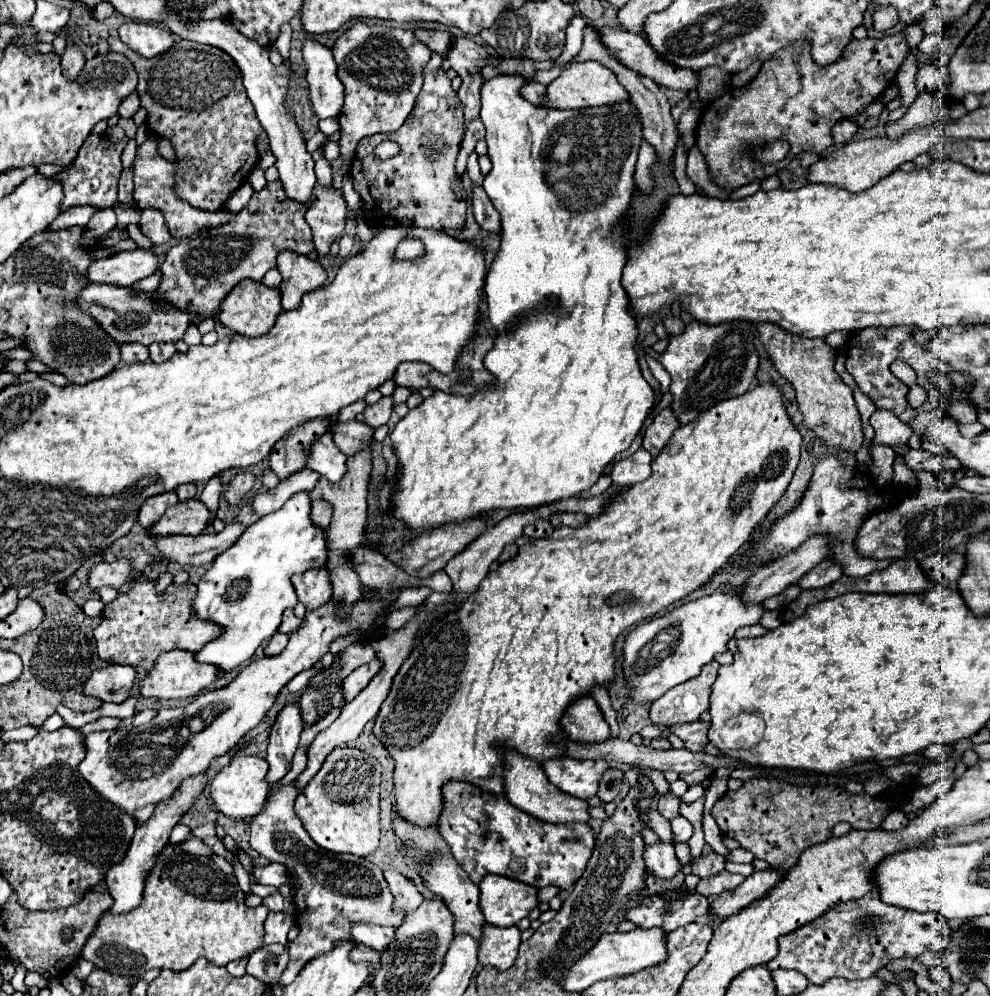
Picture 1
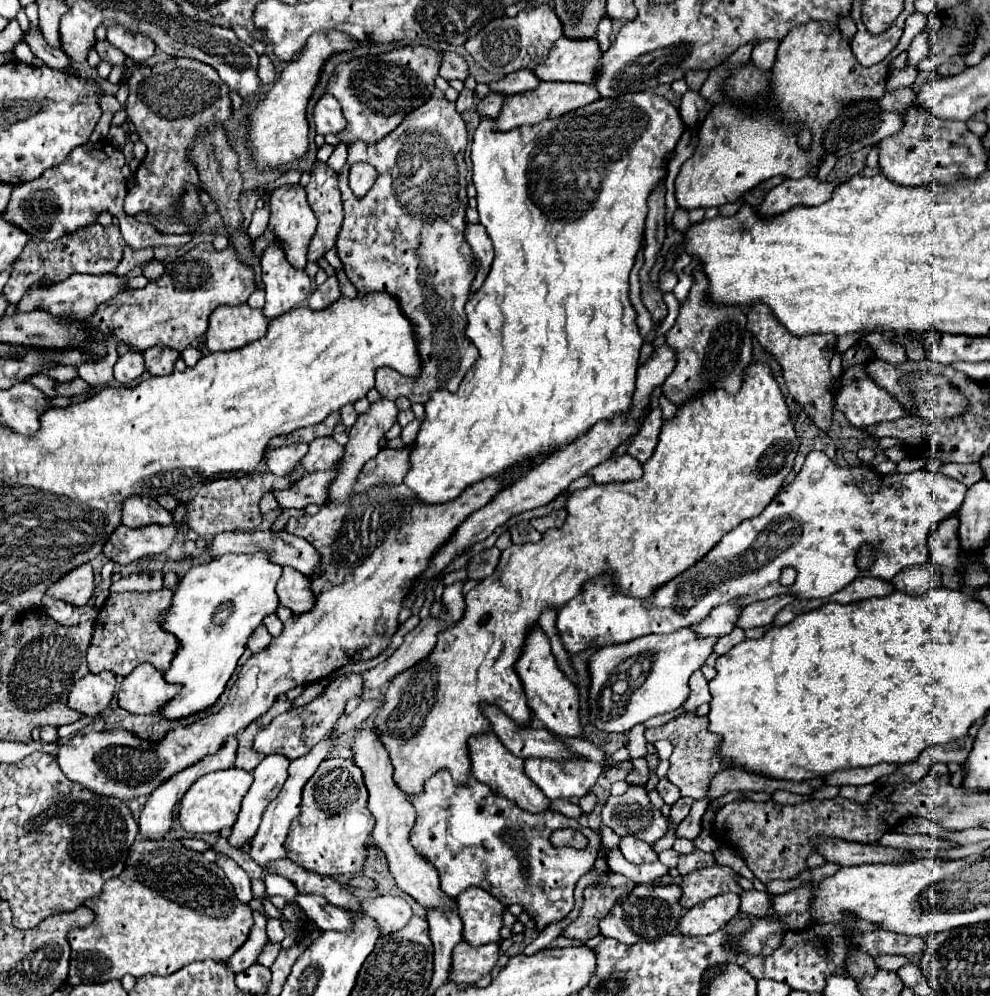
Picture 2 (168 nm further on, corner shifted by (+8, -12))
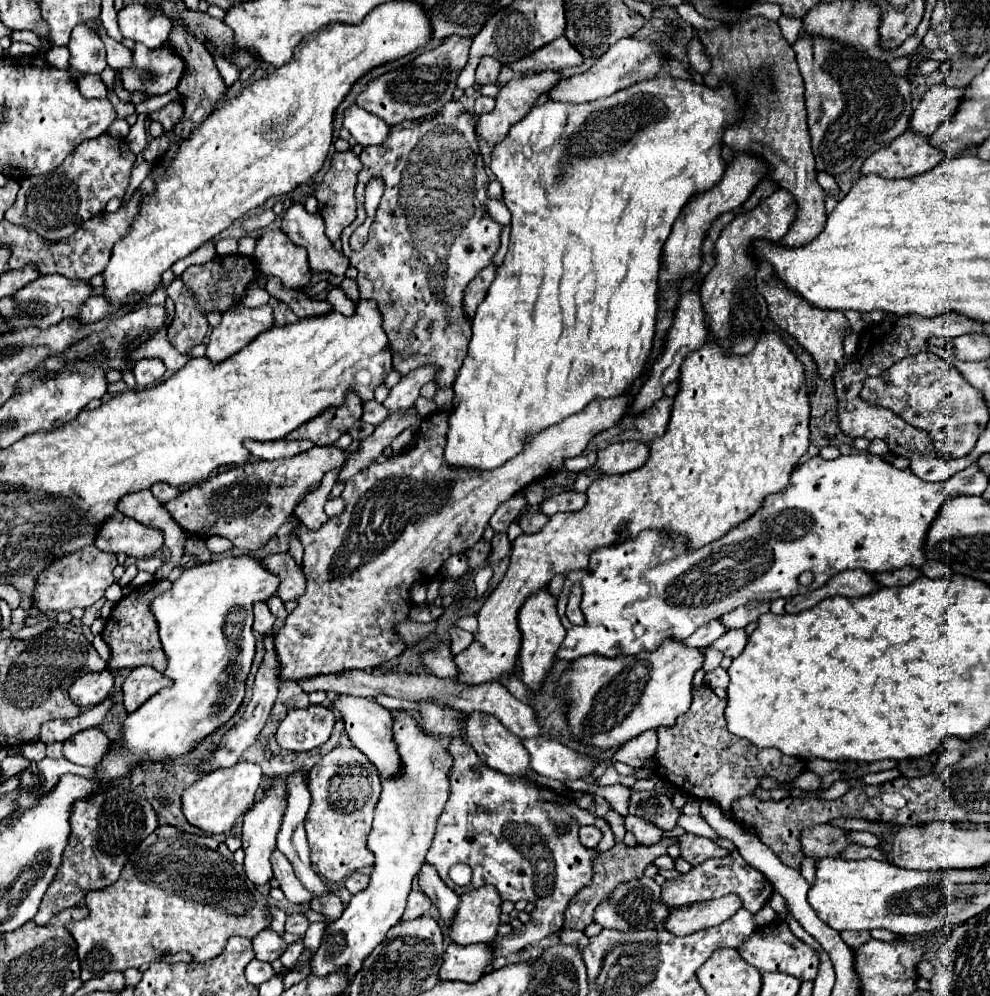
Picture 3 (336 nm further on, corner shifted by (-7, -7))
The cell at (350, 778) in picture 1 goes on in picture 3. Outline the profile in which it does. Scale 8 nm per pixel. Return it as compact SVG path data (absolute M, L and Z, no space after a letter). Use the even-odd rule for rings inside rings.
M336 747L326 753L310 771L312 805L306 815L310 861L328 881L342 881L374 863L366 839L372 831L374 807L380 799L380 777L376 767L358 749Z

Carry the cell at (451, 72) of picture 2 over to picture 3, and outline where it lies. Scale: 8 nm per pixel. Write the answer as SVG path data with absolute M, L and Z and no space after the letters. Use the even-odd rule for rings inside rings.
M492 57L480 59L478 69L476 69L476 81L478 81L480 85L496 83L496 77L498 77L498 73L500 73L500 67L502 67L502 65L500 65L496 59L492 59Z

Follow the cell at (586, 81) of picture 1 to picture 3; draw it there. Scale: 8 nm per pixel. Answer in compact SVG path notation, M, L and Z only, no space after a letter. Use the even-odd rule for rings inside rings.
M544 71L544 73L534 73L528 77L518 77L518 79L508 81L496 97L494 111L478 117L478 137L486 139L490 145L496 145L500 139L504 139L504 135L508 135L508 129L514 123L518 123L536 105L538 97L548 95L552 91L552 87L556 87L556 83L560 83L560 79L562 79L562 75L558 71Z

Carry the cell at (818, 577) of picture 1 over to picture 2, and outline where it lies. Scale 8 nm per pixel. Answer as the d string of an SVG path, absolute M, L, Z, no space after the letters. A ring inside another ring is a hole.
M789 594L775 596L765 602L753 602L739 612L737 628L747 630L747 628L755 628L755 626L771 626L775 614L791 602L793 602L793 596L789 596Z

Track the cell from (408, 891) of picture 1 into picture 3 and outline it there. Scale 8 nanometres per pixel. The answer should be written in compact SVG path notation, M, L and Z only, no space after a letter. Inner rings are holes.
M354 873L354 875L350 875L350 877L346 879L344 885L346 885L346 889L348 889L350 893L358 893L358 891L366 889L368 883L370 883L370 877L368 877L366 873Z

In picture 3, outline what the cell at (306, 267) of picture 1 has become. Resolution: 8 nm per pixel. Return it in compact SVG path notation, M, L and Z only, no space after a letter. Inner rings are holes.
M266 231L256 245L254 259L264 275L280 277L286 289L304 289L310 285L312 271L304 247L286 239L284 231Z

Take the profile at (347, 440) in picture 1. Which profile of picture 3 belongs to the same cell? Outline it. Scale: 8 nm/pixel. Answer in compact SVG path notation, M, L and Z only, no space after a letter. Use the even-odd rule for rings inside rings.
M316 445L310 451L300 453L296 457L276 459L276 461L252 461L252 463L228 469L228 471L216 475L216 477L210 477L210 479L206 479L202 483L192 485L184 493L180 493L176 499L168 501L166 509L172 513L174 521L182 529L190 531L192 535L198 535L202 539L206 539L210 535L222 535L222 537L230 539L242 551L256 551L292 515L296 503L306 495L308 487L318 485L322 481L322 477L328 471L338 469L344 463L344 459L346 457L344 457L344 451L340 447L334 447L334 445Z

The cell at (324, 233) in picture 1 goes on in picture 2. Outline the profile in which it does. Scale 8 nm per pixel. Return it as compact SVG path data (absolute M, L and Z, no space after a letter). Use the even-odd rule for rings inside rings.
M315 162L311 170L311 182L307 184L307 200L311 210L315 212L319 224L317 232L309 244L309 260L317 262L325 256L327 250L335 246L335 240L343 222L341 208L341 192L337 188L337 172L331 170L325 162Z

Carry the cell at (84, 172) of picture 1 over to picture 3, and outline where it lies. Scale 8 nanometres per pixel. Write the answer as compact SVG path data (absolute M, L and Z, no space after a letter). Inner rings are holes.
M108 133L80 143L64 163L48 175L30 175L20 181L16 203L6 211L6 221L28 231L36 231L44 239L60 241L74 235L84 221L104 211L112 197L122 199L130 183L130 171L136 155L124 139L112 139Z

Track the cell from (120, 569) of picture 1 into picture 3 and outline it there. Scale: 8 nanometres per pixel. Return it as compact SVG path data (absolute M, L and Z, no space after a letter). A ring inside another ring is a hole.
M84 547L84 551L76 551L76 555L64 555L64 559L58 559L44 571L36 583L36 605L42 611L70 611L74 607L90 607L96 603L104 591L114 583L114 567L116 567L116 555L104 553L96 547Z

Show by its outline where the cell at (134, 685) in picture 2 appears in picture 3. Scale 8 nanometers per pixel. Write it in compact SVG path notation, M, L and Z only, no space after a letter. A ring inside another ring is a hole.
M136 667L132 673L124 679L122 691L124 691L124 707L128 713L136 711L140 705L144 705L152 695L156 695L164 687L172 687L172 679L168 679L164 673L152 669L152 667Z

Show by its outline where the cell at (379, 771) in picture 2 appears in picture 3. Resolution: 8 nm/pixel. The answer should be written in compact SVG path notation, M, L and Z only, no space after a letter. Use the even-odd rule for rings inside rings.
M342 695L338 701L334 701L334 709L338 709L342 713L344 719L344 729L350 737L350 741L354 743L356 749L360 749L378 769L380 779L396 779L396 775L402 773L402 761L398 755L398 747L392 735L392 715L388 709L384 709L382 705L378 705L374 699L364 699L364 697L348 697Z

